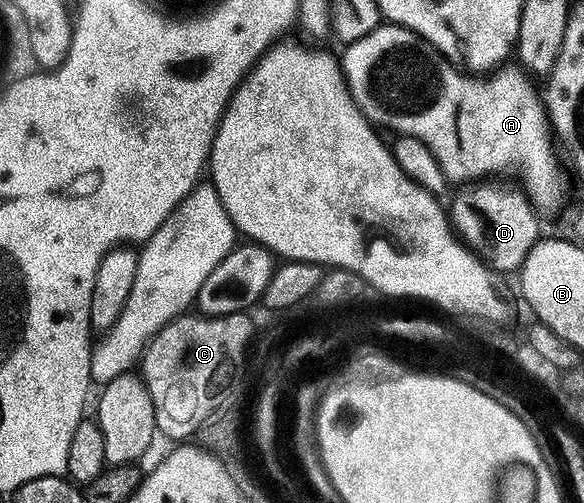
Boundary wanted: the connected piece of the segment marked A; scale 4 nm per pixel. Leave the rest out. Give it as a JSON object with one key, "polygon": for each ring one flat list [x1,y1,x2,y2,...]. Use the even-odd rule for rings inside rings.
{"polygon":[[392,22,382,23,374,32,367,34,367,38,359,38,354,44,348,45,344,51,345,53,340,53,339,56,341,73,345,76,345,84,353,94,353,101,356,102,357,109,374,126,380,126,382,129,384,129,383,127,394,128,394,133,419,138,419,142,426,144,431,150,431,154,435,154,435,162,439,162,445,179,450,185,459,184,457,186,469,186,474,182,484,181,486,178,504,177,504,172,518,172,521,175,521,181,519,181,520,187,528,197,530,204,533,205,538,213,553,212,560,206,565,198,565,176,567,180,567,172,563,167,562,161,559,159,558,149,555,147,555,137,549,126,549,115,545,112,542,93,540,91,536,92,533,89,532,82,534,83,534,81,520,67,514,66,514,68,509,68,510,66,501,66,484,78,477,74,466,74,457,65,450,64,422,36,416,36,411,29,402,28]]}

